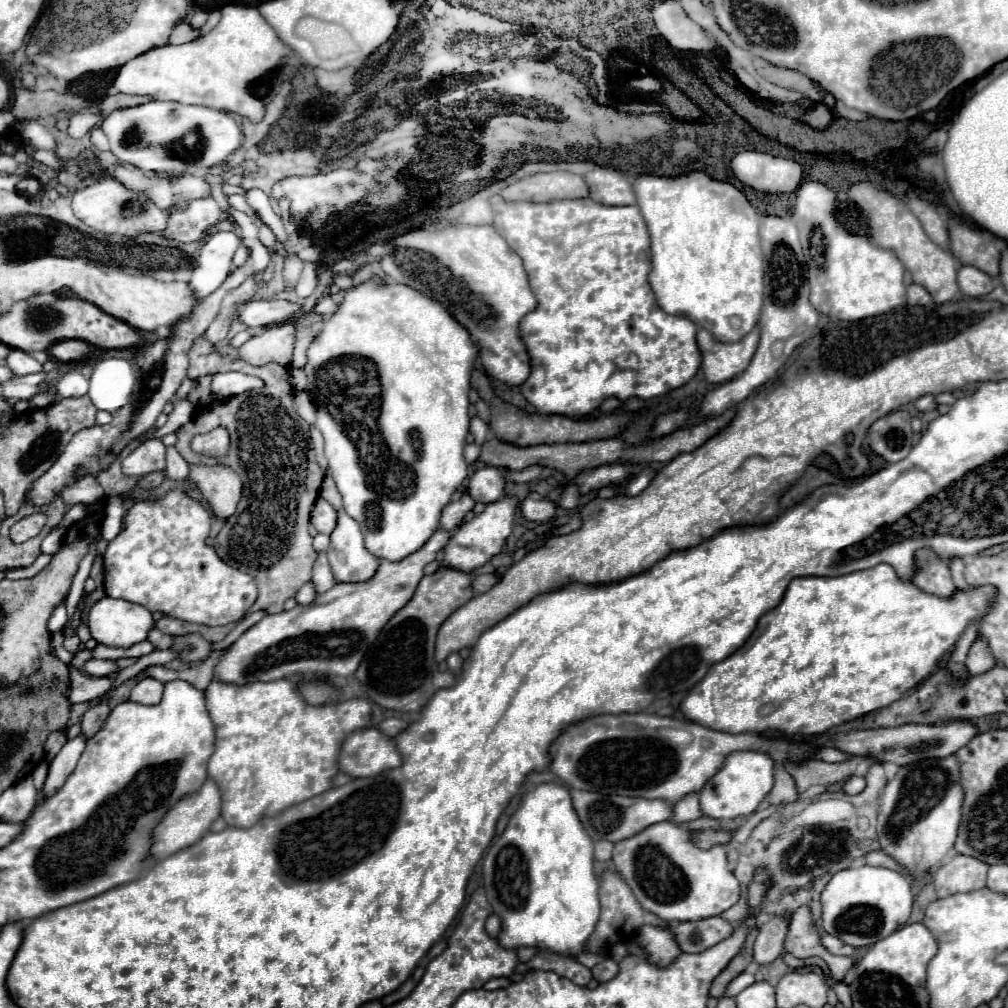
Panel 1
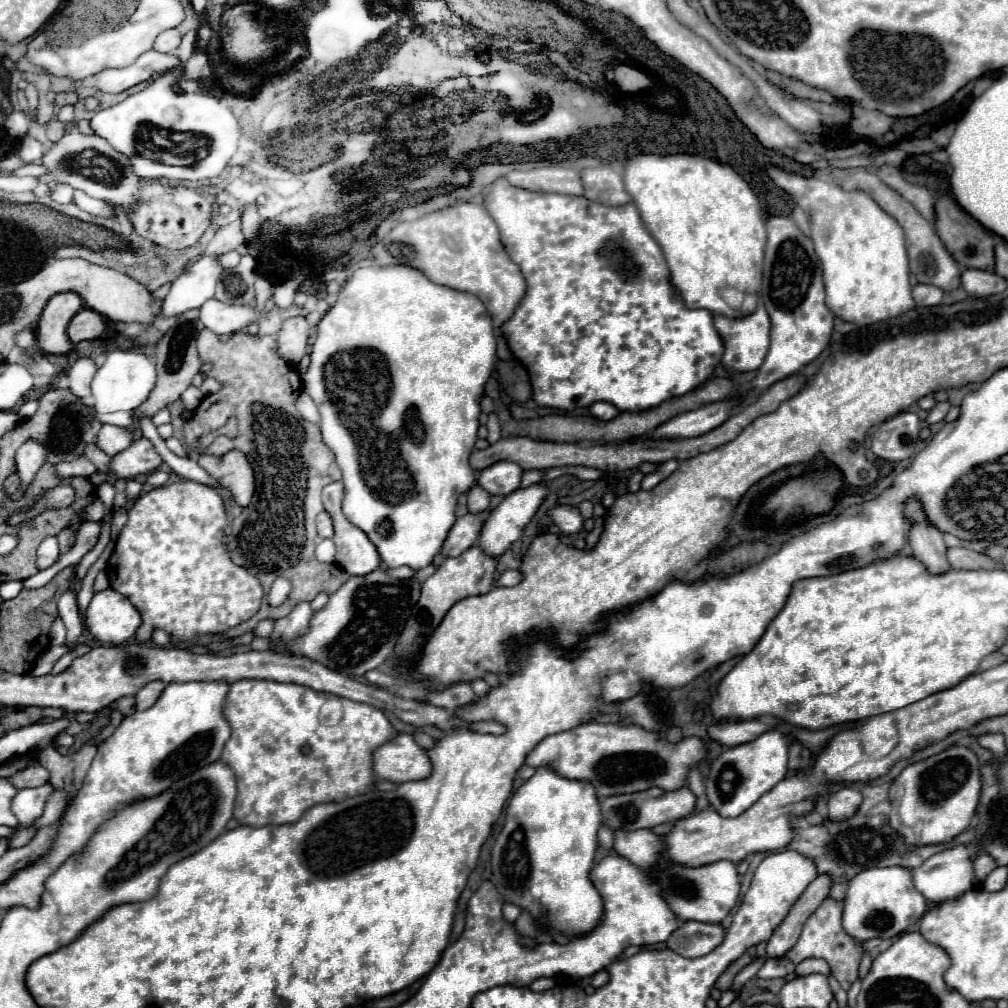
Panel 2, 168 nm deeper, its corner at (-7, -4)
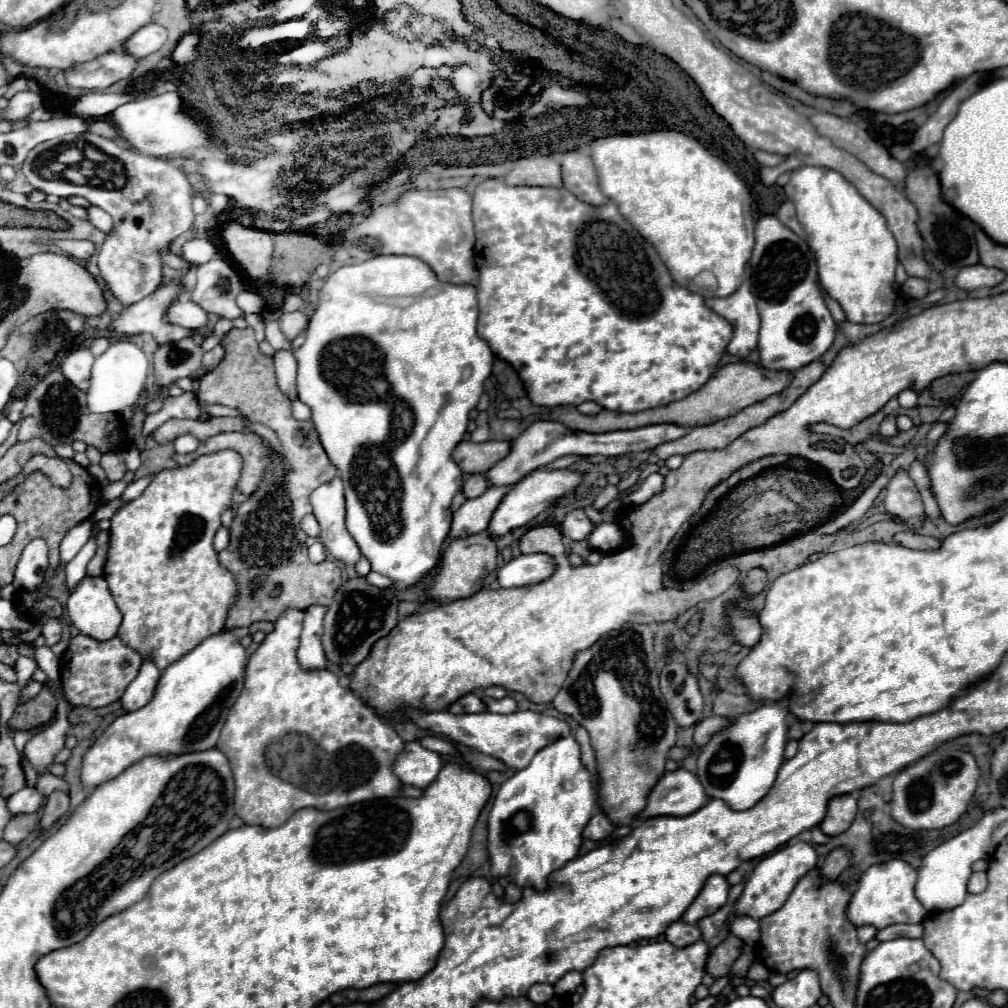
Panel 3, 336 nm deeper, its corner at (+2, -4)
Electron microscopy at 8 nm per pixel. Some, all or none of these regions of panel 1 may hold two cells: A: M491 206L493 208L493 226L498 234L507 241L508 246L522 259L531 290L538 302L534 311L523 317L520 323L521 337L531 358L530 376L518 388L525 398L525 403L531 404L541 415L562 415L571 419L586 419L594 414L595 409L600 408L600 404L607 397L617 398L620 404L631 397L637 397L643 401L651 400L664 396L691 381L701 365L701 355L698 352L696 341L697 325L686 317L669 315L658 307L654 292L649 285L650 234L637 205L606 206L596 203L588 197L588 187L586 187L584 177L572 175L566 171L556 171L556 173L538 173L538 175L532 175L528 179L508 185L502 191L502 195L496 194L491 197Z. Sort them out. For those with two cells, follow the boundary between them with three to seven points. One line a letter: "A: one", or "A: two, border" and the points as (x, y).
A: two, border (500, 196), (508, 202), (551, 202), (566, 198), (587, 197)

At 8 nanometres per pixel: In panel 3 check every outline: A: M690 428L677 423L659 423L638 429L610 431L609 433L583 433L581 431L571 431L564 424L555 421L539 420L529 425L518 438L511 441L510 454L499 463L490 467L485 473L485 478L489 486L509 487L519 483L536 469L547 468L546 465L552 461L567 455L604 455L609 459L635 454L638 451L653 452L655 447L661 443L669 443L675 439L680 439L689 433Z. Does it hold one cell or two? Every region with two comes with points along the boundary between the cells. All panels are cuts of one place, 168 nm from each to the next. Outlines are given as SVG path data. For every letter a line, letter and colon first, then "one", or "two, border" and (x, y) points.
A: one

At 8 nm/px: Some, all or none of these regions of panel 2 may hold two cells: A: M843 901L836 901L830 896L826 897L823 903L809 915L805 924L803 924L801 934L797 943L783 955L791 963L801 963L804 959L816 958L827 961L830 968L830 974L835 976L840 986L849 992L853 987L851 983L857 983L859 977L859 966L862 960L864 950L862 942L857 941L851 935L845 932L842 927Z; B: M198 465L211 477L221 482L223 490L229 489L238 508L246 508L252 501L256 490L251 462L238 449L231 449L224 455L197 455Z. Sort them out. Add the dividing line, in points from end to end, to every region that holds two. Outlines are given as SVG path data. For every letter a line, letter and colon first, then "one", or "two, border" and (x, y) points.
A: one
B: one

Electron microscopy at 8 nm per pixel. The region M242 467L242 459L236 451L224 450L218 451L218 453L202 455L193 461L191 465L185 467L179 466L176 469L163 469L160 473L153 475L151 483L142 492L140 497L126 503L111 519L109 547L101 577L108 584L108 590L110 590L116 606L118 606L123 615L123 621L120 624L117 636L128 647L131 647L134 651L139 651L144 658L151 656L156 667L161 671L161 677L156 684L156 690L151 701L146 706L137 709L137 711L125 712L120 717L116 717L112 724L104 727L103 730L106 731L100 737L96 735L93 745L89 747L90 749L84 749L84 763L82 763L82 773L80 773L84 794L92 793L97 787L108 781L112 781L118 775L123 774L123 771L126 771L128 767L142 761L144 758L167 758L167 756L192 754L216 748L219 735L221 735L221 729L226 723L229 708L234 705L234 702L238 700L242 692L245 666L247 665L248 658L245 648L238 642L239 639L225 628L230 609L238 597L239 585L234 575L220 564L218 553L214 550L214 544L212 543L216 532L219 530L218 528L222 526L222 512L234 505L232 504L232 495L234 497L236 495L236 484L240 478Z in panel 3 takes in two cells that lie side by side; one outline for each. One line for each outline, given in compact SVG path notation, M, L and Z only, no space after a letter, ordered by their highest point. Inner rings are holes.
M224 450L218 451L218 453L202 455L193 461L191 465L185 467L179 466L176 469L163 469L160 473L153 475L151 483L146 487L146 490L142 492L140 497L126 503L111 519L109 547L101 577L104 578L108 584L108 590L110 590L110 594L112 594L116 606L118 606L118 609L120 609L123 615L123 621L122 624L120 624L117 636L120 637L123 643L126 643L128 647L131 647L134 651L139 651L144 658L151 656L156 667L158 667L161 672L164 672L172 663L176 663L176 661L182 659L184 655L190 653L192 649L200 645L200 643L203 643L204 639L226 630L225 623L228 619L230 609L238 597L239 585L234 575L220 564L218 553L214 550L215 548L212 542L216 532L219 530L218 528L222 526L222 512L224 512L226 508L231 508L234 505L232 504L232 495L234 497L236 495L236 484L240 478L242 467L242 459L236 451Z
M227 629L204 639L203 643L192 649L190 653L161 672L154 695L146 706L137 711L125 712L120 717L116 717L112 724L104 727L103 730L106 731L100 737L96 735L90 749L83 751L84 763L80 773L83 793L92 793L97 787L112 781L123 774L128 767L144 758L167 758L167 756L192 754L216 748L229 708L238 700L243 689L248 657L245 648L238 641L239 639Z

